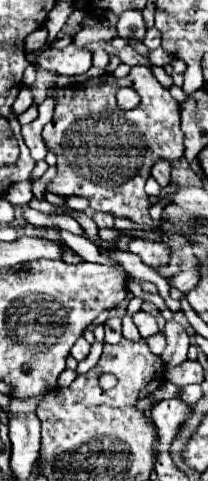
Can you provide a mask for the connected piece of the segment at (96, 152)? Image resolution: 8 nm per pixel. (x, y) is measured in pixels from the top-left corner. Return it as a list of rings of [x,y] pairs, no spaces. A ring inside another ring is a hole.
[[[132,66],[130,74],[126,78],[116,78],[112,74],[90,78],[88,88],[76,88],[68,86],[64,94],[60,94],[60,100],[56,104],[54,118],[44,126],[42,130],[46,146],[58,156],[58,174],[48,184],[48,192],[54,192],[58,196],[82,196],[90,202],[94,210],[102,210],[114,216],[130,218],[136,224],[158,228],[160,222],[154,222],[148,214],[148,196],[144,192],[144,182],[150,176],[150,168],[158,158],[174,160],[184,154],[184,134],[180,130],[180,108],[178,102],[170,96],[168,88],[164,88],[150,68],[146,66]],[[120,86],[132,86],[140,94],[140,104],[134,110],[120,110],[116,104],[116,90]],[[66,96],[76,96],[72,102],[64,102]]]

